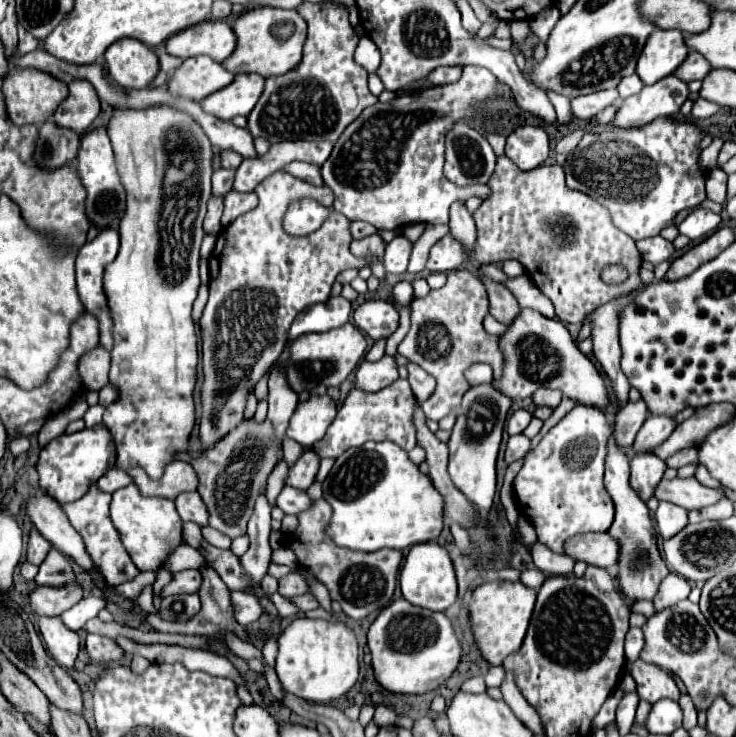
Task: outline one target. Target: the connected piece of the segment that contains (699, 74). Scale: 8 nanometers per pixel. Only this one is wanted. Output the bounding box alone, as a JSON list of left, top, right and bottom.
[674,52,712,82]

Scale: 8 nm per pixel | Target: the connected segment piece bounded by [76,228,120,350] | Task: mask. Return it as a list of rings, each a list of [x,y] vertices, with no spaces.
[[[108,228],[108,230],[102,230],[92,242],[86,242],[80,250],[78,250],[78,256],[76,256],[76,282],[78,282],[78,294],[80,298],[84,300],[84,306],[86,310],[98,318],[100,322],[100,344],[108,350],[112,350],[112,332],[110,332],[110,314],[108,314],[108,308],[106,308],[106,296],[104,296],[104,290],[102,290],[102,274],[104,274],[104,268],[106,264],[110,264],[116,254],[118,254],[118,232]]]

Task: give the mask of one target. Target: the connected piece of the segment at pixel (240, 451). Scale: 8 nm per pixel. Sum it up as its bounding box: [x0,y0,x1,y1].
[192,418,282,538]

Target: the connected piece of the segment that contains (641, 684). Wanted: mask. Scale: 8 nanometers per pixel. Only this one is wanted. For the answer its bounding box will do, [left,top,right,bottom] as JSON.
[626,660,680,704]

